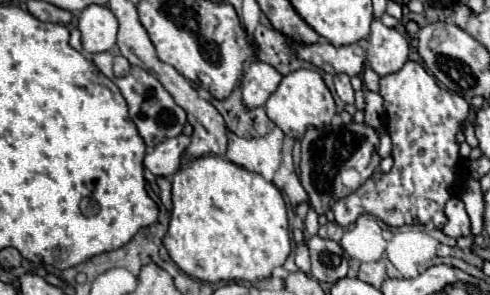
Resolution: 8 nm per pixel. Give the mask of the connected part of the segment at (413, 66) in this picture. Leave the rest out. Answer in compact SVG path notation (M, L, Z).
M406 61L400 71L382 77L380 95L384 99L384 123L394 143L394 165L390 173L376 171L352 195L338 199L332 205L336 223L346 227L358 215L372 213L390 227L434 223L442 229L446 223L444 205L452 197L450 189L454 189L462 167L456 133L466 121L470 105L460 95L438 87L434 77L416 61Z

